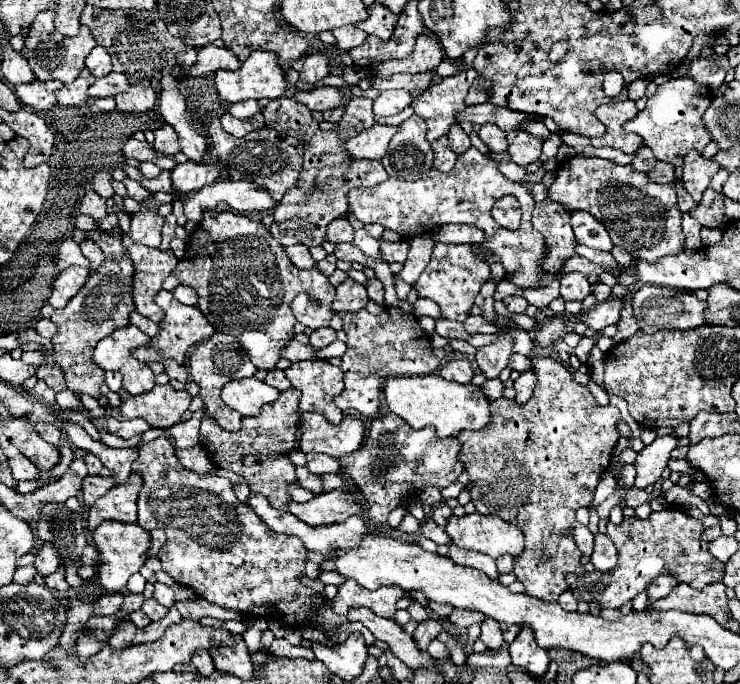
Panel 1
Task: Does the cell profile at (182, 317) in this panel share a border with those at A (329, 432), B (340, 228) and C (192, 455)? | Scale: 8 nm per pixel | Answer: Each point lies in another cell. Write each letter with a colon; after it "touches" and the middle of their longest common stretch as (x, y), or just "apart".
A: apart
B: apart
C: apart

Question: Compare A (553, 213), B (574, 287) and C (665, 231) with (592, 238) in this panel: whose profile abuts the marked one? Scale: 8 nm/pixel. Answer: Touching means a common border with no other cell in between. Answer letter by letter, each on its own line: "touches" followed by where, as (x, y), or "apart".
A: touches (572, 228)
B: apart
C: touches (598, 220)

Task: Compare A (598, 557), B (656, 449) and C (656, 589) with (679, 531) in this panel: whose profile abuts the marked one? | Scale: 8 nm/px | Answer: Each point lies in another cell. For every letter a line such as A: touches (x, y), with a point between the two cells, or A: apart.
A: touches (616, 550)
B: apart
C: touches (661, 574)

